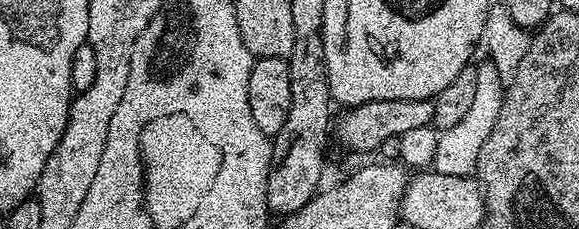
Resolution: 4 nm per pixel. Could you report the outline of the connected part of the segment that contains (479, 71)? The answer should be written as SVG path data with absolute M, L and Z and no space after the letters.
M489 61L479 62L476 66L476 94L468 114L452 129L441 132L436 145L436 157L432 164L433 170L449 175L473 176L478 169L480 149L484 149L484 141L488 141L496 117L500 117L500 105L506 96L506 83L502 74Z

